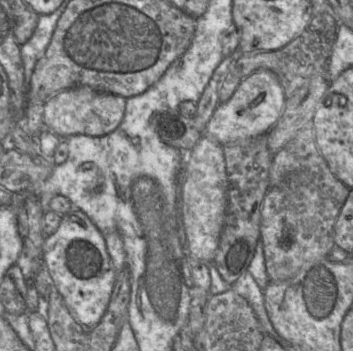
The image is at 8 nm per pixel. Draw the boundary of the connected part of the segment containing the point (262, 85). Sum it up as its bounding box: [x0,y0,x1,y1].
[204,70,286,146]

